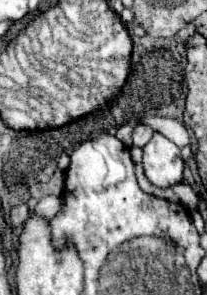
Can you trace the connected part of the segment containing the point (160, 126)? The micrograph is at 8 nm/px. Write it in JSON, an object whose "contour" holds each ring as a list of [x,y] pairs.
{"contour":[[[157,116],[151,128],[157,130],[159,134],[163,134],[165,138],[173,140],[179,148],[183,148],[183,146],[189,144],[189,134],[187,134],[185,126],[179,124],[177,120],[173,120],[173,118],[159,118],[159,116]]]}

